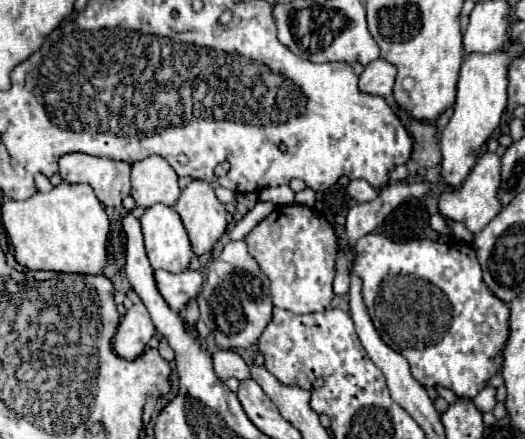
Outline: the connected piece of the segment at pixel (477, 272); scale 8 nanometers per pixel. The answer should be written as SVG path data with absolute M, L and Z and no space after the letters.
M371 233L359 239L357 259L353 273L363 279L363 299L369 315L379 331L381 339L401 353L409 365L413 377L423 387L445 387L459 397L473 399L487 381L499 371L499 351L505 349L509 339L509 307L483 283L483 273L475 251L467 243L439 243L431 239L413 239L407 243L395 243L381 233Z

